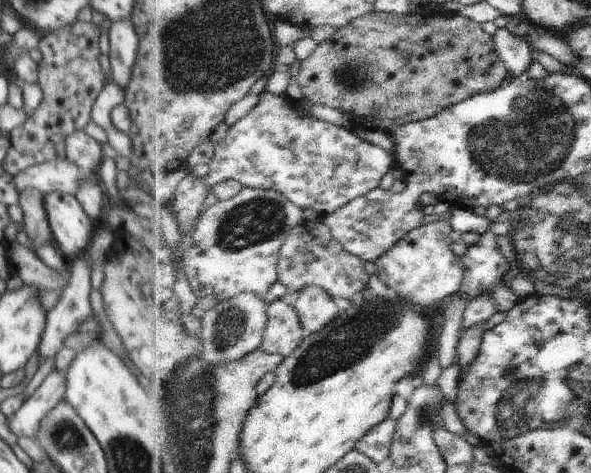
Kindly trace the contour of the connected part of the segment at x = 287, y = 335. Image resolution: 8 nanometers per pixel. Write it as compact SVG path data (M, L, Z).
M281 298L271 304L268 312L270 319L261 349L271 355L280 354L289 358L308 335L299 311Z

